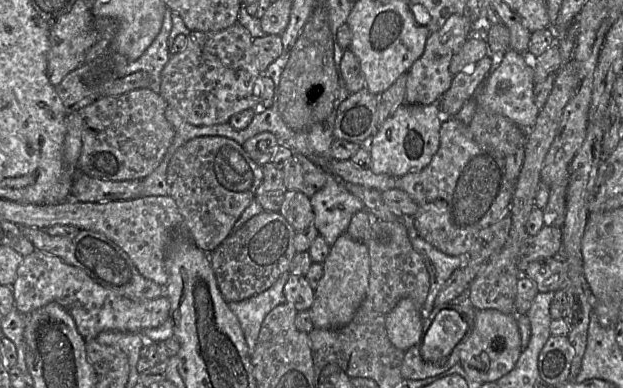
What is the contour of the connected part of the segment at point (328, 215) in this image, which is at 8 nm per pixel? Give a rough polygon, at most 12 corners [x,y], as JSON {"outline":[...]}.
{"outline":[[327,173],[309,199],[313,224],[330,247],[352,216],[367,210]]}

